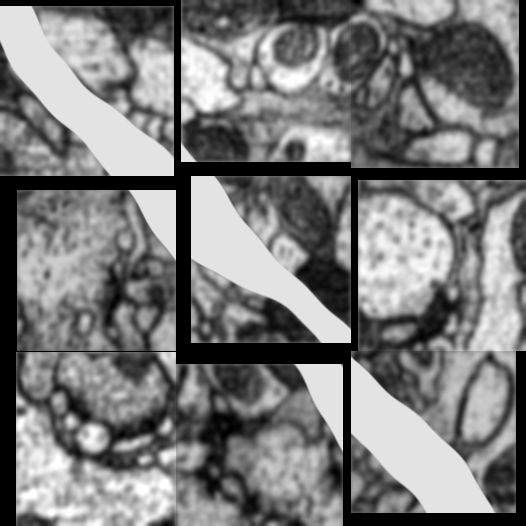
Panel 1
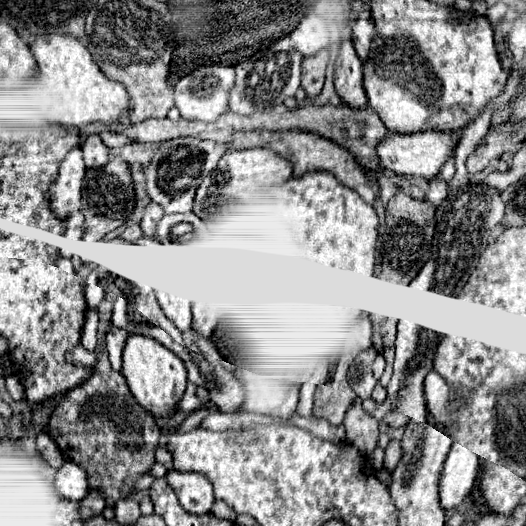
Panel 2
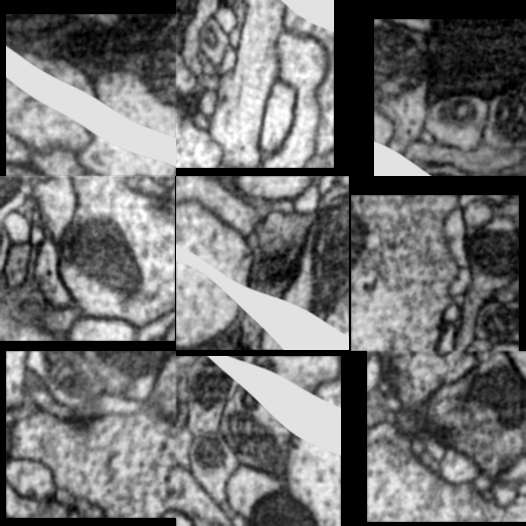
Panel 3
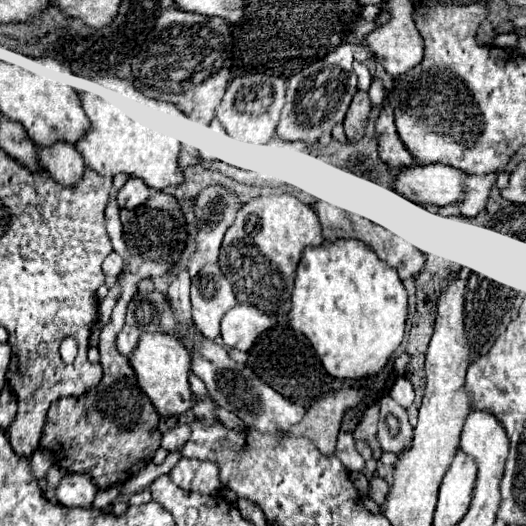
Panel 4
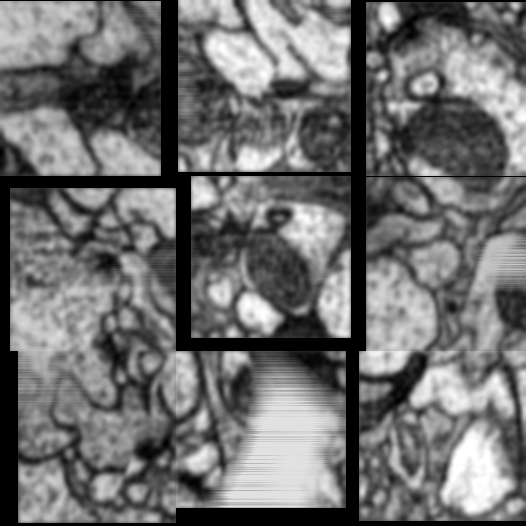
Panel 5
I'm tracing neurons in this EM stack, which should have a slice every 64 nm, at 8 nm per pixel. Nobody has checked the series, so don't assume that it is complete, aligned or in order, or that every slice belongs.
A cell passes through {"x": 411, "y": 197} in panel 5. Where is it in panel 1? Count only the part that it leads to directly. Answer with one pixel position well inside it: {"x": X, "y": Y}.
{"x": 411, "y": 114}

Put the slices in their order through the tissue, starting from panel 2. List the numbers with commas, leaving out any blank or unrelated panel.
2, 3, 4, 1, 5

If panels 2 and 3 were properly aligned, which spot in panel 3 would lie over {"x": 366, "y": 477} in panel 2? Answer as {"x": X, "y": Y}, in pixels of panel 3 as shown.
{"x": 184, "y": 116}

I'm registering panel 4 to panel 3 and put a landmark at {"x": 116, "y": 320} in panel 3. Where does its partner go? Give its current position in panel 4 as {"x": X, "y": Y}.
{"x": 456, "y": 168}

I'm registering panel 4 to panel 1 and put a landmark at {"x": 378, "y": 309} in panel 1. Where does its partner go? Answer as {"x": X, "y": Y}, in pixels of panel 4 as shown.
{"x": 342, "y": 367}

